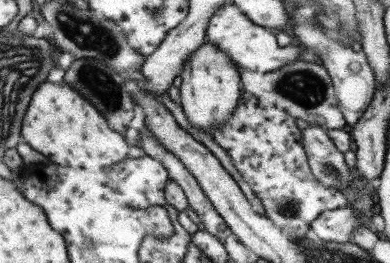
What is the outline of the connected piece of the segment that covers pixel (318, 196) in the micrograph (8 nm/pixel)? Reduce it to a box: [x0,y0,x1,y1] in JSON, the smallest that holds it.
[210,94,348,243]

